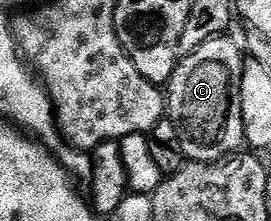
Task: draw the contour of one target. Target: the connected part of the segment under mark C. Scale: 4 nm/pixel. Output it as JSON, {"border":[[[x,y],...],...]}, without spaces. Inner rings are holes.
{"border":[[[230,36],[207,37],[189,52],[191,54],[187,58],[185,55],[174,67],[164,106],[170,123],[176,128],[183,155],[191,162],[214,162],[235,153],[244,142],[240,112],[244,54]]]}

